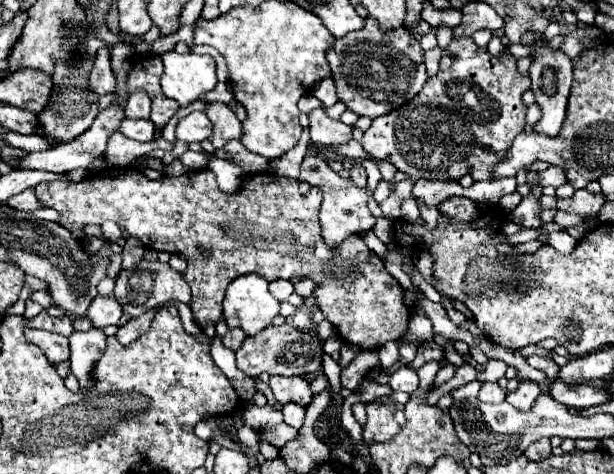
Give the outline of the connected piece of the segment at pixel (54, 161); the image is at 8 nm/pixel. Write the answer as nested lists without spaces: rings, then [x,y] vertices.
[[[112,104],[108,110],[100,112],[96,116],[96,122],[92,122],[92,126],[80,134],[80,138],[68,142],[68,144],[58,144],[56,148],[48,150],[48,152],[34,152],[34,154],[28,154],[26,158],[20,160],[22,168],[24,170],[48,170],[48,172],[54,172],[54,174],[64,174],[72,168],[90,168],[90,162],[92,158],[96,156],[102,156],[104,150],[106,150],[106,142],[108,142],[108,136],[120,128],[120,122],[122,122],[122,114],[120,114],[120,106],[118,104]]]

